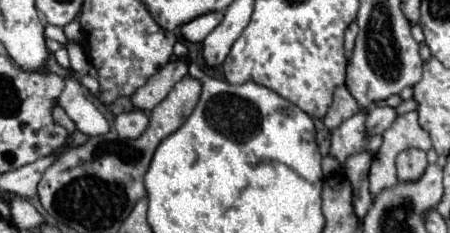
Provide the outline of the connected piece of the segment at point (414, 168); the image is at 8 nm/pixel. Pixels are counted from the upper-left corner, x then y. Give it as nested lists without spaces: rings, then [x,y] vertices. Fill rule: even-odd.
[[[410,147],[396,157],[396,169],[398,169],[400,181],[416,181],[426,167],[428,167],[426,153],[422,149]]]

